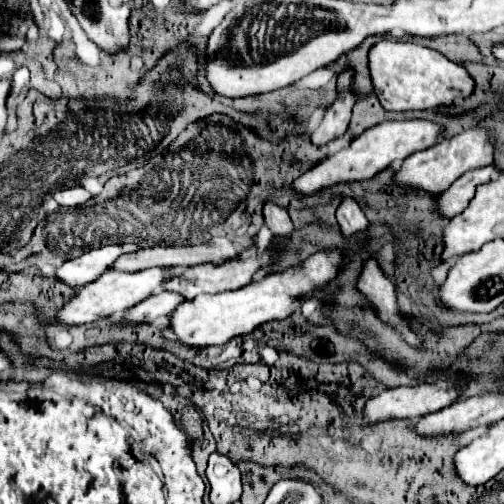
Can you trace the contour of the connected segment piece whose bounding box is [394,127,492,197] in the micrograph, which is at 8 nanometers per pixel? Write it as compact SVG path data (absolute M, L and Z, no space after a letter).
M472 127L452 139L446 139L442 143L436 143L424 151L406 157L406 161L402 161L402 167L394 173L394 181L404 191L424 191L428 195L438 197L466 171L480 169L490 163L492 163L492 145L488 143L488 131Z

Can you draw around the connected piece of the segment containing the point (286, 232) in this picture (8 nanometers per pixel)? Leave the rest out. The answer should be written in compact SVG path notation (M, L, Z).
M272 203L264 205L264 221L276 239L288 239L294 231L288 211L278 205L272 205Z

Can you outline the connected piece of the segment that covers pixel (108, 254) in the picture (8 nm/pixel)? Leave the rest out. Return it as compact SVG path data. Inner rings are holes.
M104 245L100 249L88 251L78 259L66 261L56 271L56 279L72 289L78 289L96 277L100 277L122 253L136 251L138 245Z

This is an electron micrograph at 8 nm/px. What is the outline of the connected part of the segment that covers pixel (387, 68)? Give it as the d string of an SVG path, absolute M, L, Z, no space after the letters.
M380 41L370 49L370 73L374 95L386 111L422 111L450 107L456 99L466 99L474 93L474 79L466 67L448 61L442 53L416 43Z

